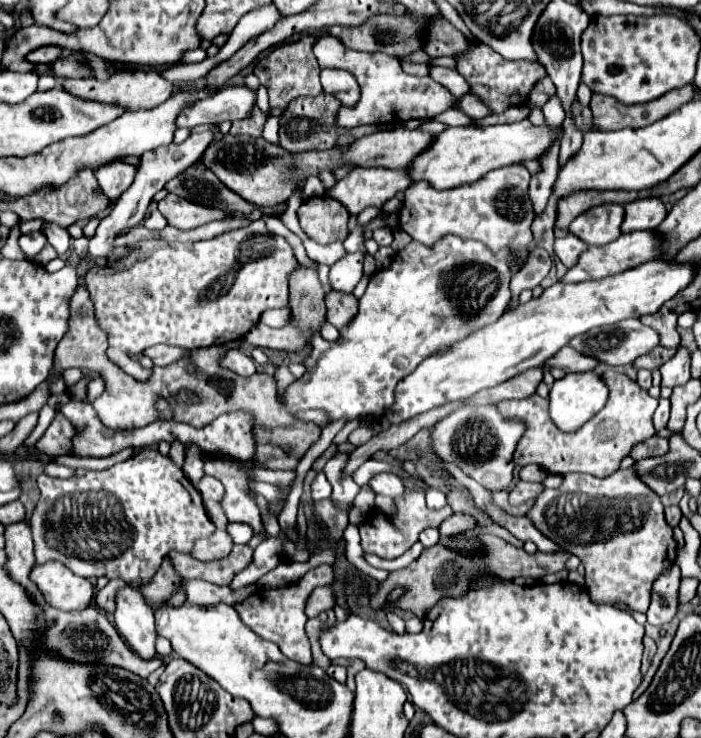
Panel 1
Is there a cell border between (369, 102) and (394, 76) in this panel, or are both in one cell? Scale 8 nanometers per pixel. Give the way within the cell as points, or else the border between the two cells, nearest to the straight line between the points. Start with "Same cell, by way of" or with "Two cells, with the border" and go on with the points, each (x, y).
Same cell, by way of (378, 87)

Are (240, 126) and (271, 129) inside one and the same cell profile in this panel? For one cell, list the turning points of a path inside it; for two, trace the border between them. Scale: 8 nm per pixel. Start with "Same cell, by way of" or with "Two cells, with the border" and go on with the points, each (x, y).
Two cells, with the border (261, 137), (263, 135), (263, 128), (267, 117)

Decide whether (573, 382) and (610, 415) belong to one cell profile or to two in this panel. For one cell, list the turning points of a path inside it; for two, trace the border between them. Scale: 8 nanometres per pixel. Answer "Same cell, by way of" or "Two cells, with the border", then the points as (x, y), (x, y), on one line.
Two cells, with the border (569, 432), (581, 429), (586, 421), (589, 421), (606, 406), (609, 390), (607, 390), (607, 383), (603, 382), (602, 372)

